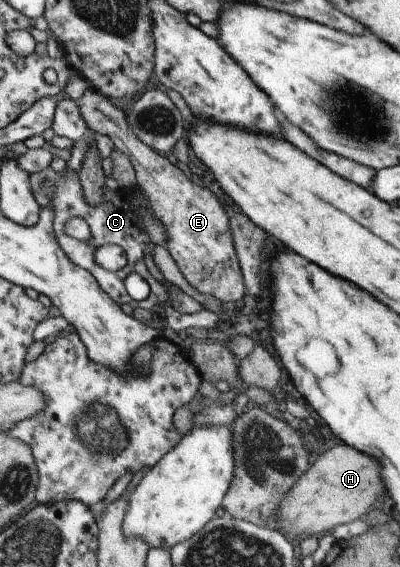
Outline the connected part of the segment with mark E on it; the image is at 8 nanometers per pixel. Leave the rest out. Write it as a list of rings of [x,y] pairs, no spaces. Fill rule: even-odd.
[[[86,89],[75,102],[87,129],[98,136],[111,136],[115,149],[131,160],[137,186],[147,196],[153,218],[165,226],[165,246],[185,280],[200,293],[211,294],[222,303],[242,300],[247,294],[245,284],[229,230],[229,218],[219,198],[209,188],[197,186],[170,156],[158,154],[143,144],[129,128],[125,112],[113,106],[98,90]]]

